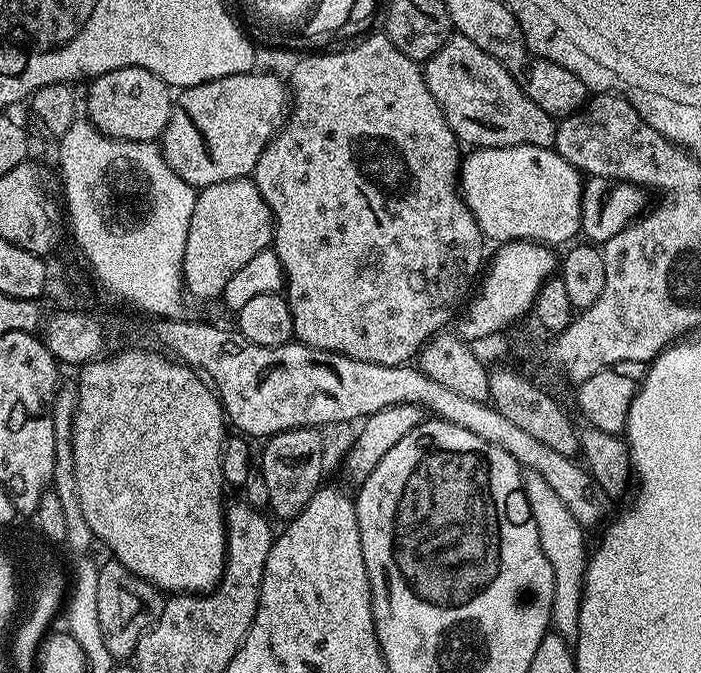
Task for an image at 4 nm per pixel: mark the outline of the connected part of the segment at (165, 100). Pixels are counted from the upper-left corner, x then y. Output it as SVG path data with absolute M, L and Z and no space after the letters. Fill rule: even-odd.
M126 66L122 70L110 70L97 76L87 88L86 119L104 136L146 144L159 141L164 135L172 113L174 92L167 82L150 70L134 66Z

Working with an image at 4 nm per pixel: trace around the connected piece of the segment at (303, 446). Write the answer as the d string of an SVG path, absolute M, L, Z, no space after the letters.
M295 428L265 441L262 458L258 460L258 472L266 484L269 511L281 520L292 519L301 513L323 483L324 442L320 435L319 429Z

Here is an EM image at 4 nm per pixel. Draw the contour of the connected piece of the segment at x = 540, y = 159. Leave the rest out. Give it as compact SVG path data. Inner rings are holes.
M519 144L469 152L472 153L467 153L460 165L458 187L464 205L472 211L489 241L502 245L510 240L535 240L538 244L557 246L567 245L581 235L582 173L559 156L555 147Z

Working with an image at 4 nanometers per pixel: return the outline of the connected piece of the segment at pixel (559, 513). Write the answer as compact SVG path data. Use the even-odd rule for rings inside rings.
M528 472L524 476L524 493L530 502L531 514L538 526L539 541L543 553L554 570L554 602L551 606L553 629L565 638L575 637L578 626L578 614L581 613L581 590L584 586L585 566L588 552L584 550L584 529L562 503L562 498L550 490L537 472Z

